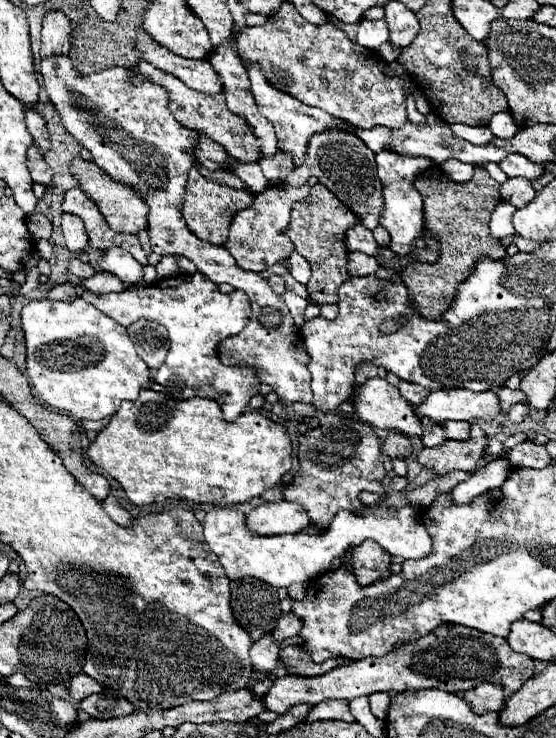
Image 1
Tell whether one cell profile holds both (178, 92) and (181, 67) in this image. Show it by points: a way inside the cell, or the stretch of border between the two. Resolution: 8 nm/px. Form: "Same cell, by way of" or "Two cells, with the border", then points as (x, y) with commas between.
Two cells, with the border (154, 64), (157, 68), (170, 72), (179, 80), (182, 80), (189, 88), (195, 89), (197, 92), (206, 93)

